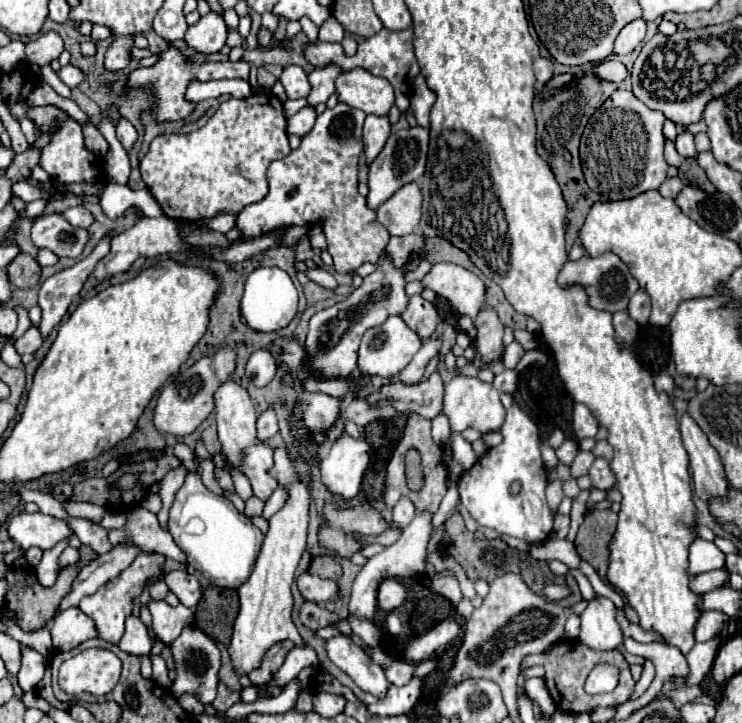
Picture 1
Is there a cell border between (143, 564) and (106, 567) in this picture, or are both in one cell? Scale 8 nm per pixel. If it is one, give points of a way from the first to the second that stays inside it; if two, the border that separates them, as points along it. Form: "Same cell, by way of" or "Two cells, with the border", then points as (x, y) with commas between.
Two cells, with the border (95, 593), (109, 580), (113, 580), (123, 570), (126, 570), (137, 557), (137, 554), (140, 554), (141, 548)

